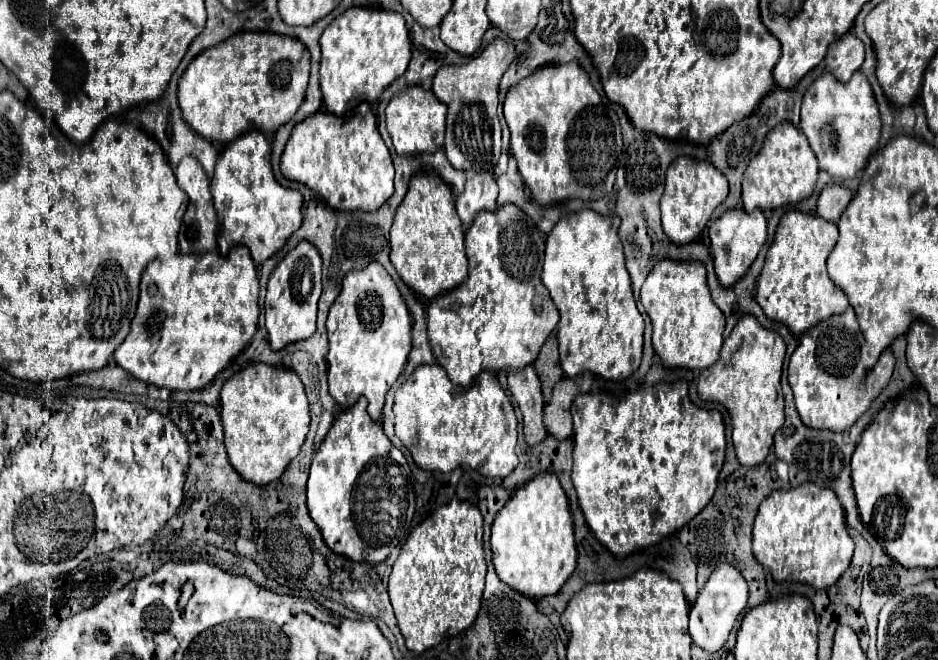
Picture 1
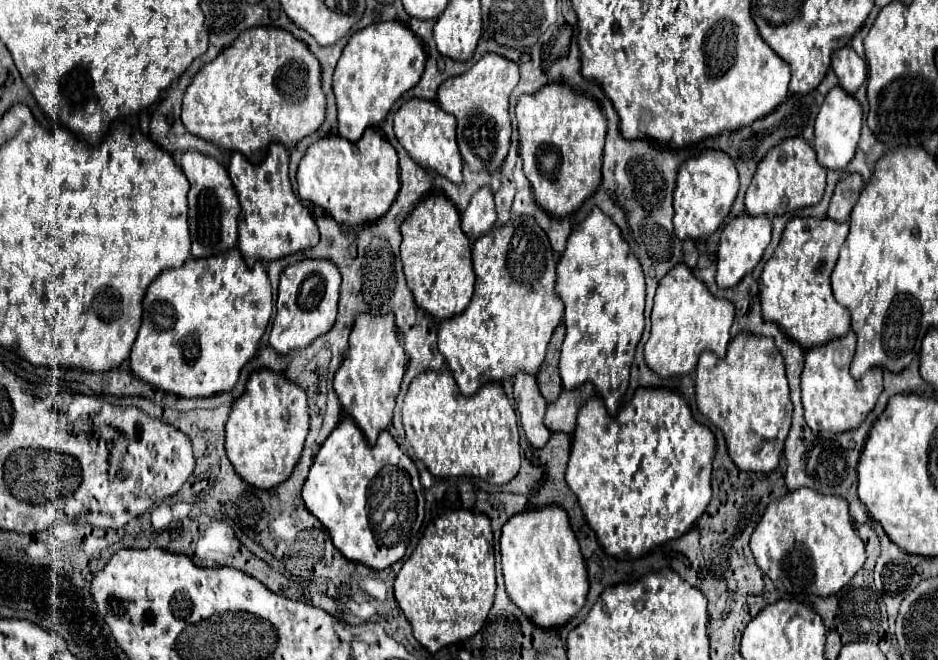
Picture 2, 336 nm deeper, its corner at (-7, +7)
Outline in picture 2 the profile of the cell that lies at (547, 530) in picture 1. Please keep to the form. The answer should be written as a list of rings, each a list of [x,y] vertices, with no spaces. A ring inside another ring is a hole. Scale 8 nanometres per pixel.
[[[549,504],[511,516],[501,534],[501,564],[509,598],[541,628],[563,626],[585,604],[587,568],[571,530],[567,512]]]

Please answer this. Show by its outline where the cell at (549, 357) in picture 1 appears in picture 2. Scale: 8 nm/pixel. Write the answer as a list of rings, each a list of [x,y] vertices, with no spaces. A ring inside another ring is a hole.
[[[559,324],[553,332],[553,338],[549,342],[549,348],[547,348],[547,358],[541,366],[541,370],[537,372],[537,384],[539,384],[539,390],[543,394],[543,398],[547,402],[555,402],[555,398],[559,396],[559,392],[563,390],[561,386],[561,376],[559,376],[559,350],[561,350],[561,344],[563,344],[563,338],[565,338],[565,326]]]

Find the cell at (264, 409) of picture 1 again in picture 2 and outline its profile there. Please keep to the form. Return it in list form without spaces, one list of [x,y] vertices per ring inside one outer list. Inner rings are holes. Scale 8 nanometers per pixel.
[[[261,368],[247,380],[245,392],[233,402],[227,420],[225,448],[235,472],[257,488],[273,488],[285,482],[301,452],[309,432],[309,408],[307,394],[283,374]]]

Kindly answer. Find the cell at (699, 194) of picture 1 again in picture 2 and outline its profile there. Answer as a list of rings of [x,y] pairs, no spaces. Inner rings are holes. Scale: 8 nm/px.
[[[707,150],[679,166],[677,188],[673,194],[673,226],[677,238],[705,238],[713,234],[727,218],[739,190],[739,176],[729,154]]]

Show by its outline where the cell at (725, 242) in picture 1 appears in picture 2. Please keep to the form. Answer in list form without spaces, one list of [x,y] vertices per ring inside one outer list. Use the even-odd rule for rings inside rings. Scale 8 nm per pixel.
[[[741,214],[733,218],[721,232],[721,242],[717,250],[717,286],[733,288],[747,272],[751,272],[757,266],[769,242],[771,242],[771,222],[767,216]]]

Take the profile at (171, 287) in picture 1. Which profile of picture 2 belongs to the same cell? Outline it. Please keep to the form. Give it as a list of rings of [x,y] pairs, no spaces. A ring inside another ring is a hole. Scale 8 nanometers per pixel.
[[[237,248],[211,258],[189,258],[181,268],[161,272],[147,288],[143,322],[131,348],[129,366],[139,380],[183,398],[205,398],[229,392],[237,382],[239,370],[255,356],[271,314],[271,286],[263,262],[247,266]]]

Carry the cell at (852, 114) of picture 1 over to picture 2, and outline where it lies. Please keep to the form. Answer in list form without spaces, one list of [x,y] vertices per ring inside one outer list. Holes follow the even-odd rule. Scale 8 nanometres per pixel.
[[[835,86],[827,92],[825,102],[815,118],[815,152],[817,152],[817,160],[821,166],[825,168],[833,168],[833,170],[843,170],[855,156],[857,150],[857,142],[861,136],[861,124],[863,124],[863,108],[857,102],[855,96],[847,94],[841,86]]]

